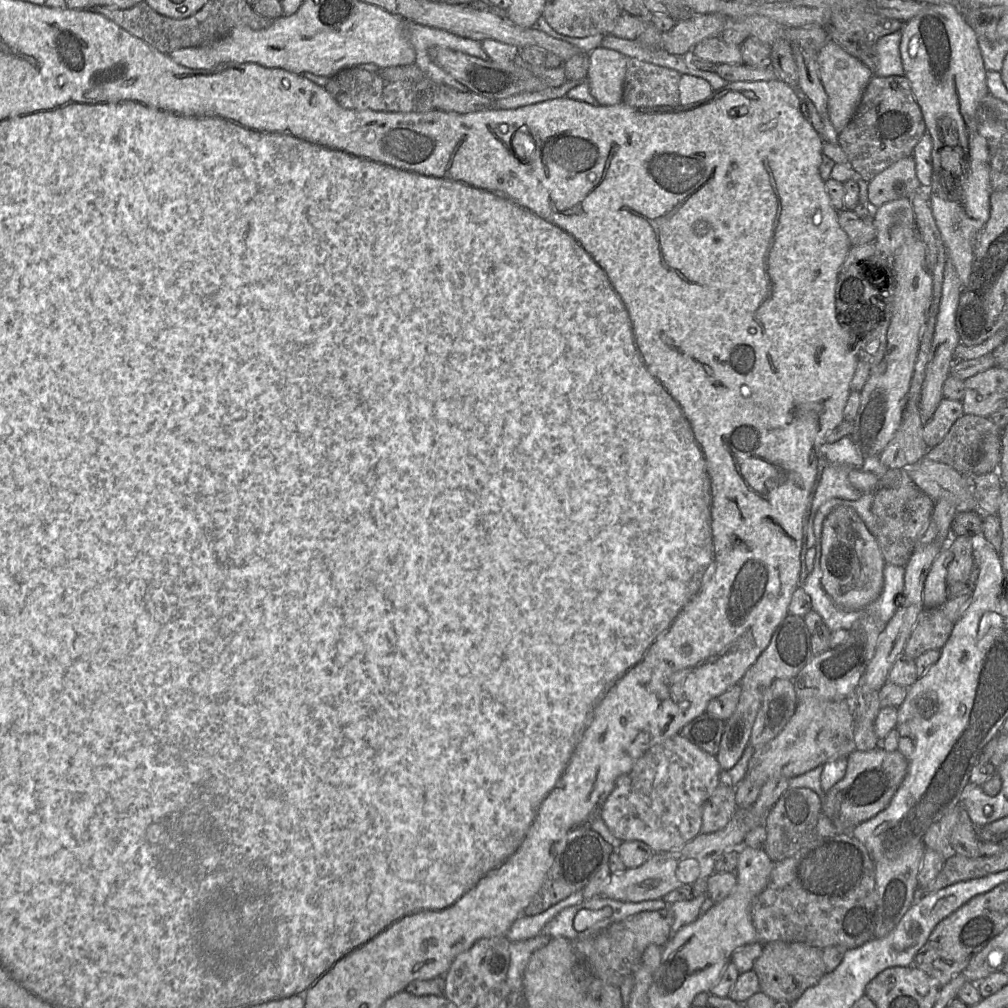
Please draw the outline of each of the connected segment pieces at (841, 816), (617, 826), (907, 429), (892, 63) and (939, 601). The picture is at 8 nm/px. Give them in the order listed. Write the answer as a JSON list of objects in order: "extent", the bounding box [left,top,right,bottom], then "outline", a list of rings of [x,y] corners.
[{"extent":[821,745,908,831],"outline":[[[881,745],[868,751],[855,750],[847,757],[844,777],[826,791],[821,812],[837,827],[850,831],[885,809],[907,774],[908,762],[898,750],[889,752]]]},{"extent":[599,733,720,853],"outline":[[[677,733],[649,749],[629,773],[617,779],[613,791],[600,809],[599,817],[621,841],[643,841],[654,853],[679,849],[701,833],[703,807],[720,783],[720,771],[715,756]]]},{"extent":[879,401,929,469],"outline":[[[909,401],[904,409],[902,420],[893,438],[879,454],[880,462],[888,469],[902,469],[924,458],[929,447],[923,439],[919,401]]]},{"extent":[875,31,905,76],"outline":[[[901,31],[881,37],[876,45],[878,67],[875,76],[905,76],[900,55]]]},{"extent":[923,544,952,608],"outline":[[[943,544],[942,550],[932,562],[925,579],[923,589],[923,604],[925,608],[942,607],[947,601],[947,566],[952,559],[952,552],[947,548],[947,544]]]}]

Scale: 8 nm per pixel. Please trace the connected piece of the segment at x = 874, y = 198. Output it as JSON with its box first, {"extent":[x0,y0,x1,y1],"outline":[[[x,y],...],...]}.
{"extent":[868,155,921,209],"outline":[[[912,155],[889,166],[868,184],[868,198],[873,209],[900,198],[911,198],[921,189]]]}

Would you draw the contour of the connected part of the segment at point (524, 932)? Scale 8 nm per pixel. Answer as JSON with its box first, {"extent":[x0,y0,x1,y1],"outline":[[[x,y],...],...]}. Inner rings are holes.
{"extent":[506,891,583,941],"outline":[[[577,891],[543,913],[534,916],[521,915],[513,922],[506,933],[506,937],[510,941],[520,941],[540,936],[546,924],[548,924],[561,910],[569,906],[578,905],[582,903],[583,900],[583,891]]]}

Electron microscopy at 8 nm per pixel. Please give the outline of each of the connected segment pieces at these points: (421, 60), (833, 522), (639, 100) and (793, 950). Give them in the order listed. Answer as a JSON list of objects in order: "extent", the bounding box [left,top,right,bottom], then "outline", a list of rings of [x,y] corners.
[{"extent":[407,22,491,92],"outline":[[[413,22],[408,23],[407,30],[416,52],[415,64],[436,84],[450,86],[461,92],[469,90],[430,58],[429,49],[432,47],[448,48],[482,60],[491,60],[479,41]]]},{"extent":[821,505,885,609],"outline":[[[840,505],[827,515],[821,531],[821,584],[836,605],[861,609],[875,601],[883,589],[885,563],[875,537],[853,508]]]},{"extent":[622,58,680,108],"outline":[[[628,58],[622,102],[635,108],[679,106],[680,78],[674,69]]]},{"extent":[753,942,826,1003],"outline":[[[768,942],[763,944],[761,955],[755,960],[753,969],[756,973],[760,991],[775,1002],[793,1003],[804,991],[816,985],[826,974],[822,959],[822,950],[802,942]]]}]

